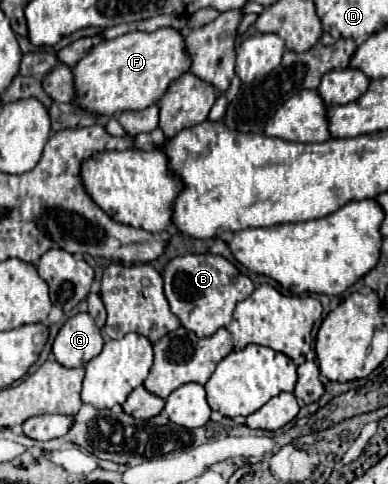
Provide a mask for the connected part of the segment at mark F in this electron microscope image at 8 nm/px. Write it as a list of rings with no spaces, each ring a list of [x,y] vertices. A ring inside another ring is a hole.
[[[165,27],[153,33],[133,31],[101,41],[73,67],[73,105],[87,113],[105,117],[113,117],[131,109],[145,109],[151,103],[157,103],[167,87],[181,73],[185,73],[189,65],[191,63],[185,53],[183,35],[175,29]]]

